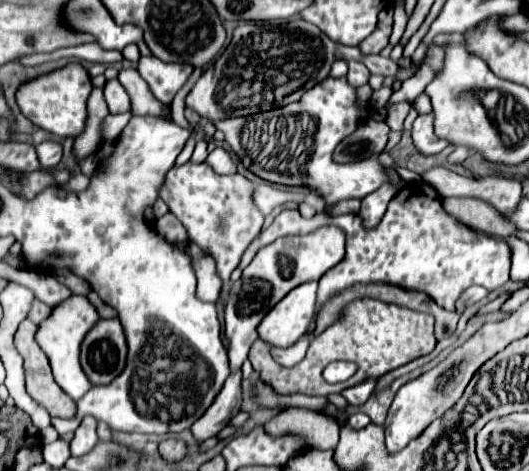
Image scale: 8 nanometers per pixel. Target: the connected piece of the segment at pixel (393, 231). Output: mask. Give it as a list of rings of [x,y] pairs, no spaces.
[[[411,182],[411,184],[405,184],[399,194],[391,200],[385,216],[383,216],[383,222],[375,228],[375,230],[363,230],[363,224],[359,222],[359,216],[357,214],[345,214],[345,216],[325,216],[323,212],[315,214],[313,218],[305,220],[297,210],[283,210],[269,228],[265,228],[253,242],[251,246],[245,250],[243,258],[241,258],[241,264],[239,268],[245,268],[255,252],[267,244],[271,244],[273,240],[277,240],[279,236],[287,236],[287,234],[307,234],[323,224],[335,224],[339,228],[345,230],[347,234],[347,254],[345,258],[333,266],[327,274],[323,274],[323,278],[319,280],[319,306],[317,310],[321,308],[321,304],[337,294],[339,290],[351,286],[351,284],[357,284],[357,282],[391,282],[391,284],[399,284],[403,288],[415,288],[415,290],[421,290],[425,294],[429,294],[439,306],[447,308],[447,310],[453,310],[453,304],[455,300],[459,298],[459,294],[473,286],[473,284],[479,284],[479,286],[485,286],[489,292],[493,290],[499,290],[503,288],[507,282],[509,282],[509,272],[511,272],[511,248],[505,244],[505,242],[495,242],[495,240],[489,240],[487,236],[475,236],[467,226],[461,226],[459,220],[455,220],[453,216],[449,216],[443,206],[441,206],[441,200],[437,198],[437,194],[431,190],[431,188],[425,188],[425,182]]]

